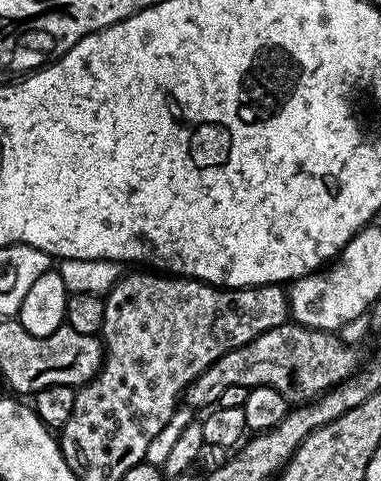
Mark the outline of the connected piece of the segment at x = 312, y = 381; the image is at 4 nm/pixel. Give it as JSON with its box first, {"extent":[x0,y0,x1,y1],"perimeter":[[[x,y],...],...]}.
{"extent":[185,321,360,409],"perimeter":[[[293,321],[276,325],[267,331],[261,331],[252,341],[224,353],[200,377],[196,377],[186,387],[185,406],[193,409],[210,409],[217,404],[224,389],[240,385],[252,387],[271,387],[276,389],[291,404],[311,403],[326,391],[350,379],[359,370],[360,358],[353,346],[346,344],[332,331],[321,331],[305,327]]]}

